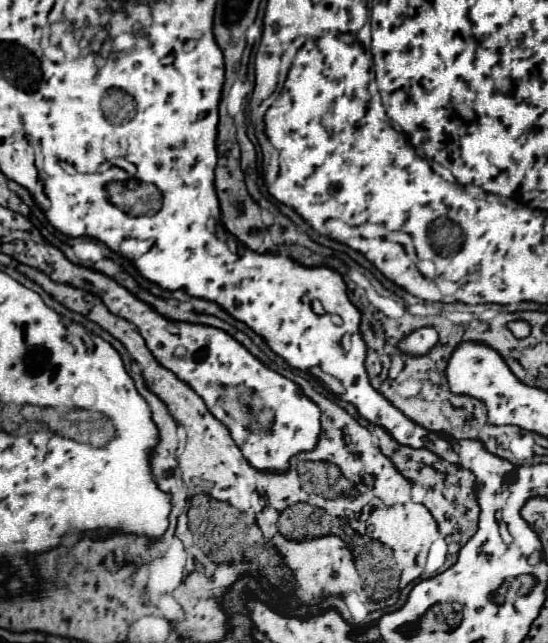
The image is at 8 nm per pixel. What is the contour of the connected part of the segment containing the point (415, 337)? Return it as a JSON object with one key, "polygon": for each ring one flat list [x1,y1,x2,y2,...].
{"polygon":[[434,326,418,328,410,332,408,336,404,336,399,343,402,353,408,356,426,356,434,346,436,346,436,328]]}

